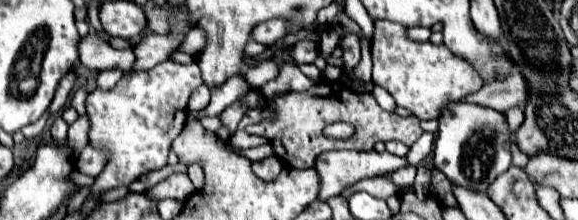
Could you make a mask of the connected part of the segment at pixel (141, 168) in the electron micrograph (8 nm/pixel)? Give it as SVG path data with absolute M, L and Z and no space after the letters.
M164 60L146 72L126 74L110 92L94 90L86 98L86 116L90 120L88 144L108 152L104 170L90 186L90 194L84 202L96 200L100 194L128 186L138 176L166 166L172 140L182 132L186 122L186 104L194 88L202 84L200 68L196 62L190 66Z

